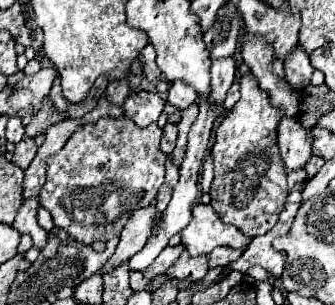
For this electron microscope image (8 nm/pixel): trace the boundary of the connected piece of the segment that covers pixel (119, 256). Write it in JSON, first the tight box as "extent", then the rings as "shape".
{"extent":[99,205,157,273],"shape":[[[149,205],[145,209],[137,209],[131,215],[131,219],[127,221],[127,227],[123,229],[123,233],[119,237],[115,255],[105,263],[103,269],[99,269],[99,273],[107,273],[109,269],[117,267],[123,261],[129,261],[137,251],[141,251],[143,245],[147,243],[147,239],[151,237],[155,219],[157,219],[157,209],[153,205]]]}

